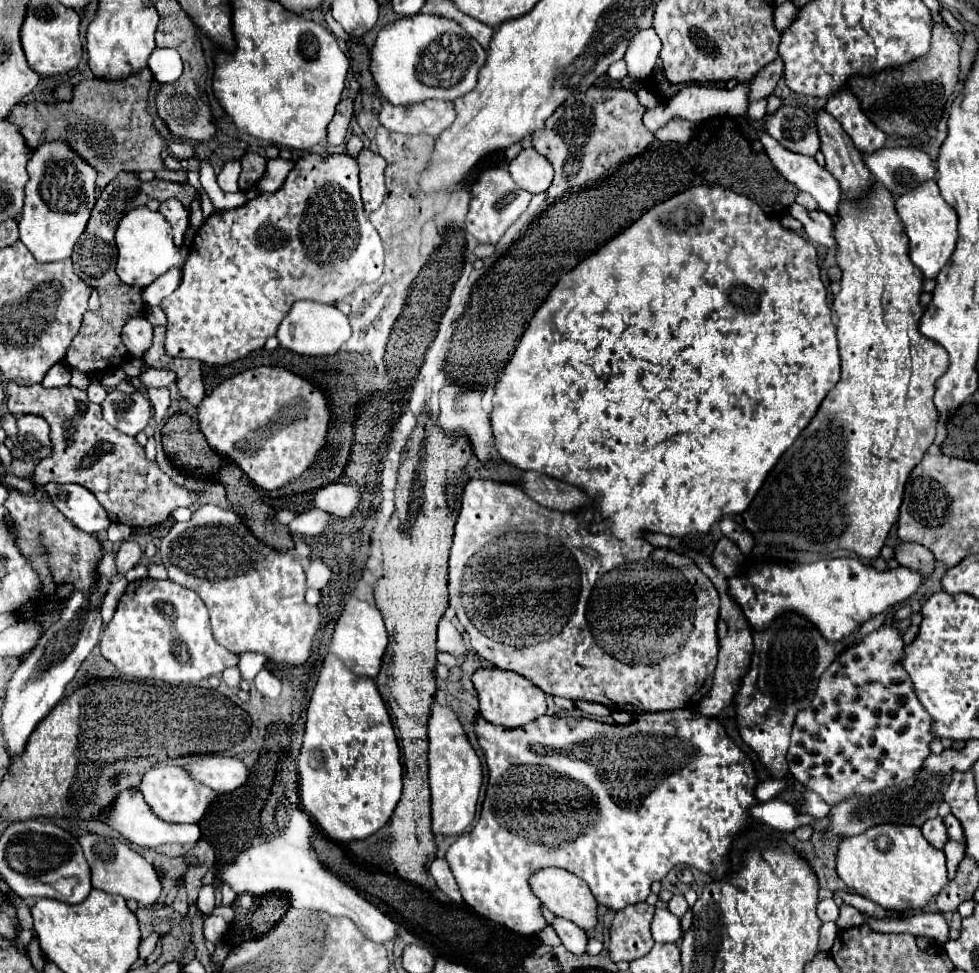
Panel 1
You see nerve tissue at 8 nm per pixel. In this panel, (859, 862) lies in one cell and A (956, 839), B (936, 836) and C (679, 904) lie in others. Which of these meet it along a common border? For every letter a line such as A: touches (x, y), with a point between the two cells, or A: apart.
A: touches (946, 865)
B: touches (928, 841)
C: apart

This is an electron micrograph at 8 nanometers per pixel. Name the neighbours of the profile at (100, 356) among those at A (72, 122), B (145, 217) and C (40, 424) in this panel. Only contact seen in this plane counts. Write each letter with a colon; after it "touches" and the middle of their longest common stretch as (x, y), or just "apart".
A: touches (116, 175)
B: touches (116, 245)
C: apart

